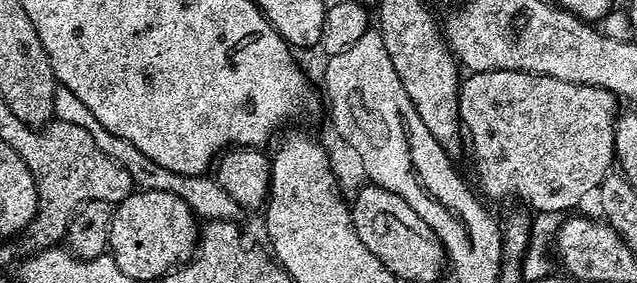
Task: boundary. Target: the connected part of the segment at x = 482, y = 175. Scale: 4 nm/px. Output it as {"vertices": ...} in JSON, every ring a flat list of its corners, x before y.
{"vertices":[[475,71,468,76,470,79,462,78,459,83,459,113,461,114,461,125,467,136,467,147,473,150,473,171,477,174,477,183,481,186,480,194,486,200,505,199,508,195,514,195,526,208,537,213,562,213,568,207,581,203,585,195,594,194,595,188,605,178,606,168,601,168,601,163,614,158,613,129,619,118,617,111,618,96,608,91,606,87,592,87,586,83,568,83,559,81,555,77,546,75,532,75,526,71]]}

